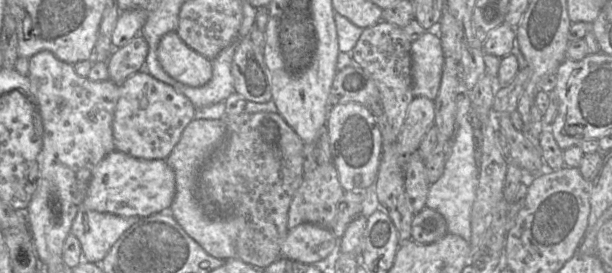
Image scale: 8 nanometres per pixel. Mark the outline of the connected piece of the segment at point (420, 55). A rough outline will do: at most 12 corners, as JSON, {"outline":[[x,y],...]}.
{"outline":[[440,37],[411,43],[414,97],[435,100],[444,54]]}

